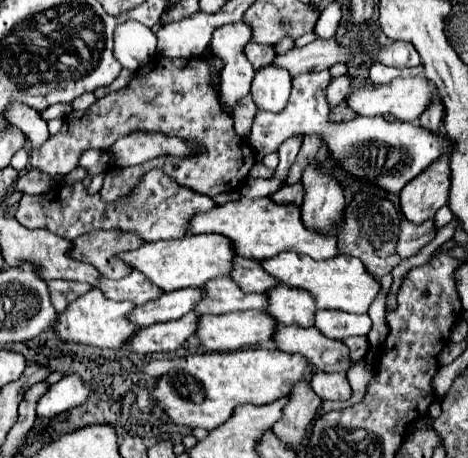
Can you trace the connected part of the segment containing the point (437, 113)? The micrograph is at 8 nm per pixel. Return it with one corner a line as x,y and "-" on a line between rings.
435,97
435,99
431,101
431,105
419,115
417,123
419,123
421,127
425,127
425,129
437,129
437,131
439,131
439,123
441,123
443,115
445,115
445,107
443,107
441,99

